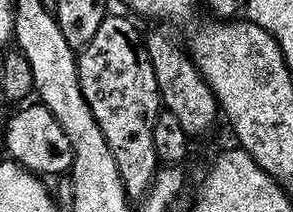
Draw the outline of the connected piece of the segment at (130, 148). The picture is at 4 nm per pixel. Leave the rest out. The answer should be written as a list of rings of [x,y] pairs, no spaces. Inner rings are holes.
[[[108,17],[101,25],[100,31],[96,33],[95,40],[88,43],[82,52],[78,65],[78,90],[83,91],[82,102],[89,105],[101,133],[105,133],[105,141],[109,141],[109,149],[117,161],[117,169],[121,173],[128,196],[146,196],[155,175],[161,168],[161,160],[155,145],[157,136],[155,122],[159,119],[159,107],[161,111],[161,92],[159,78],[155,72],[155,66],[151,64],[151,58],[140,44],[139,47],[135,44],[135,37],[131,33],[130,27],[123,20]]]

